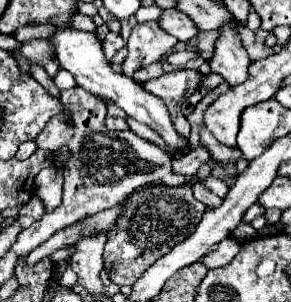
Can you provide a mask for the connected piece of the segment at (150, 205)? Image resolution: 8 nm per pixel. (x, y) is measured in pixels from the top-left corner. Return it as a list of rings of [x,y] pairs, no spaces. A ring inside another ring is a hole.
[[[191,183],[181,187],[155,185],[127,199],[127,209],[117,221],[105,243],[105,269],[117,285],[133,285],[159,257],[169,253],[177,243],[185,241],[205,213],[205,205],[193,197]]]

